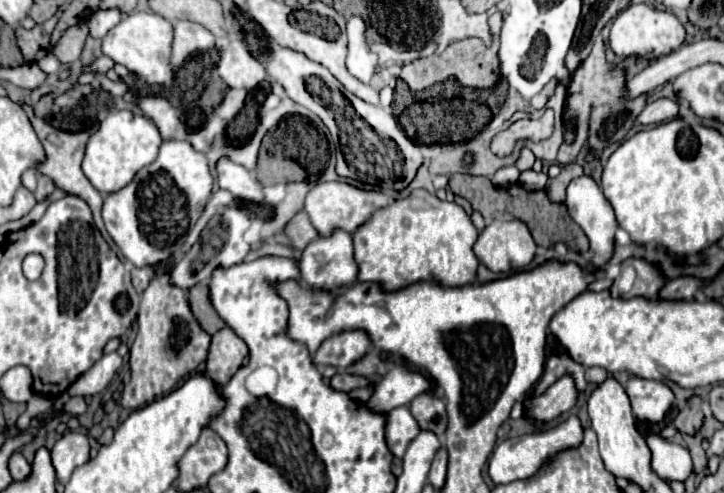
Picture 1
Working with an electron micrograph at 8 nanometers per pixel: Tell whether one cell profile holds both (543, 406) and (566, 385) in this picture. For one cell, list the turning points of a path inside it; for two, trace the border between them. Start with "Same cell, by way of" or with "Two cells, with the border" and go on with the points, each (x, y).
Same cell, by way of (547, 402)

